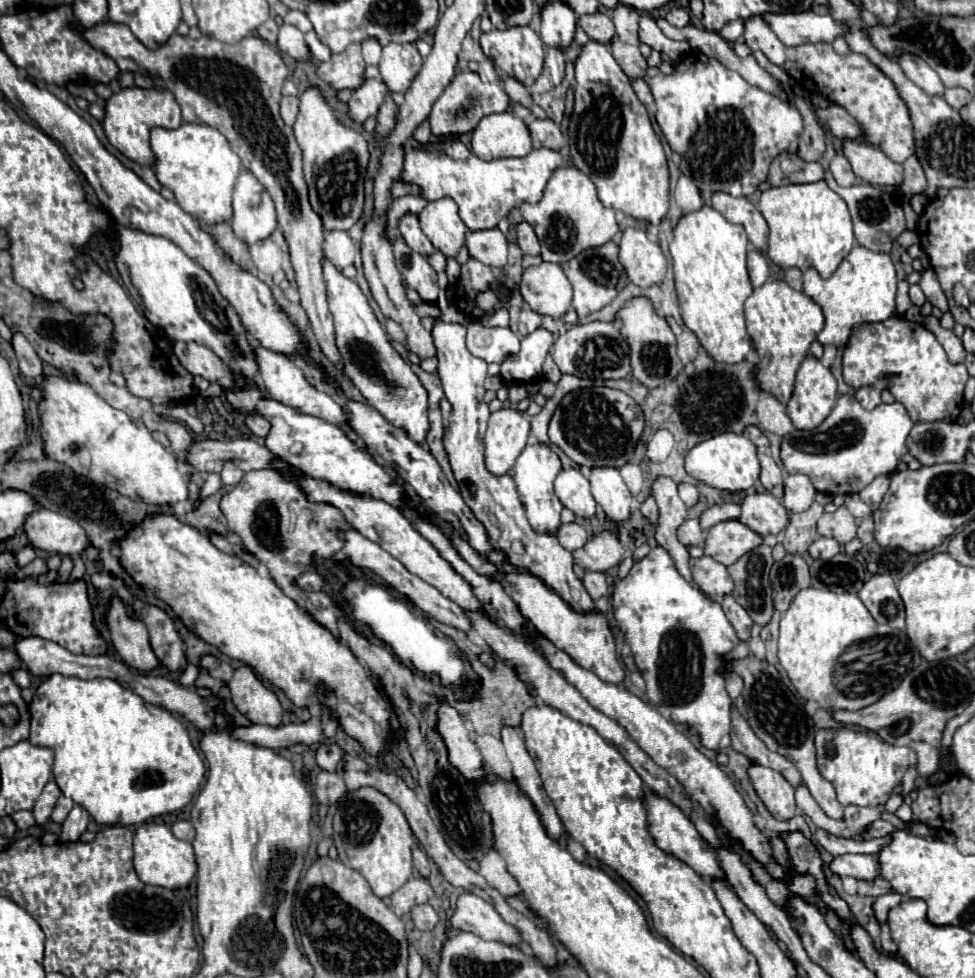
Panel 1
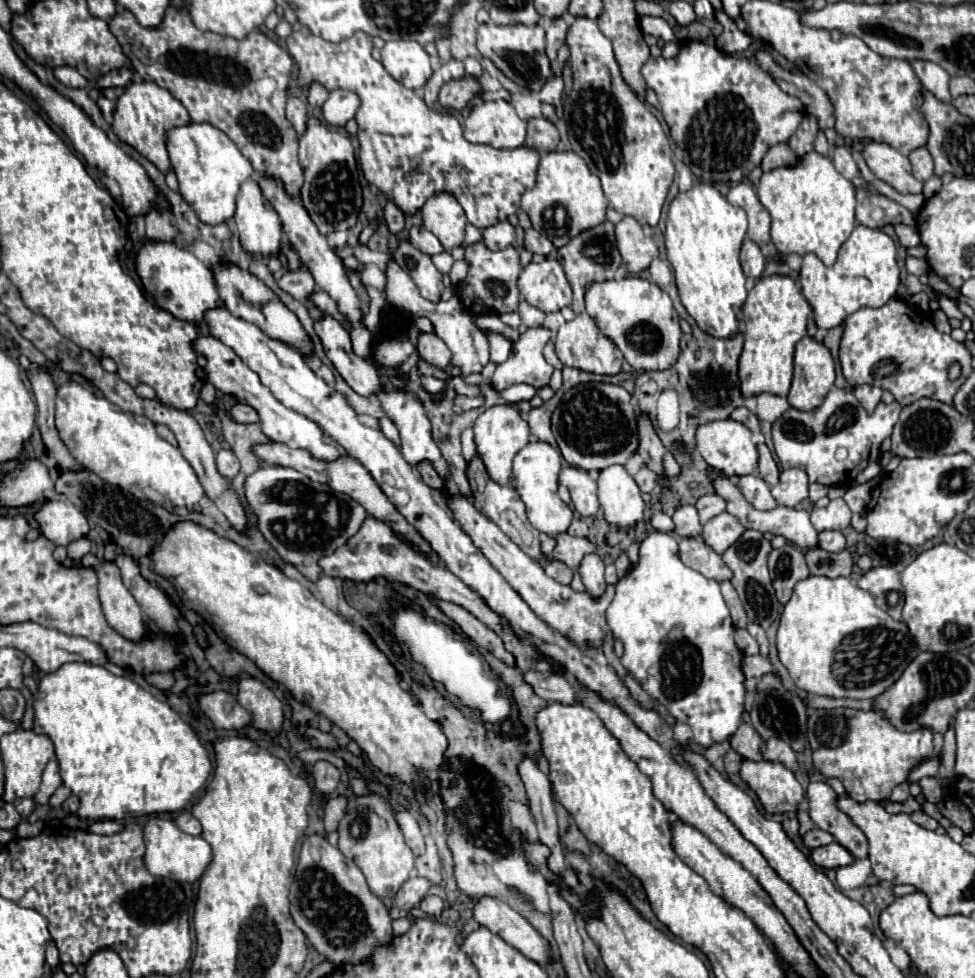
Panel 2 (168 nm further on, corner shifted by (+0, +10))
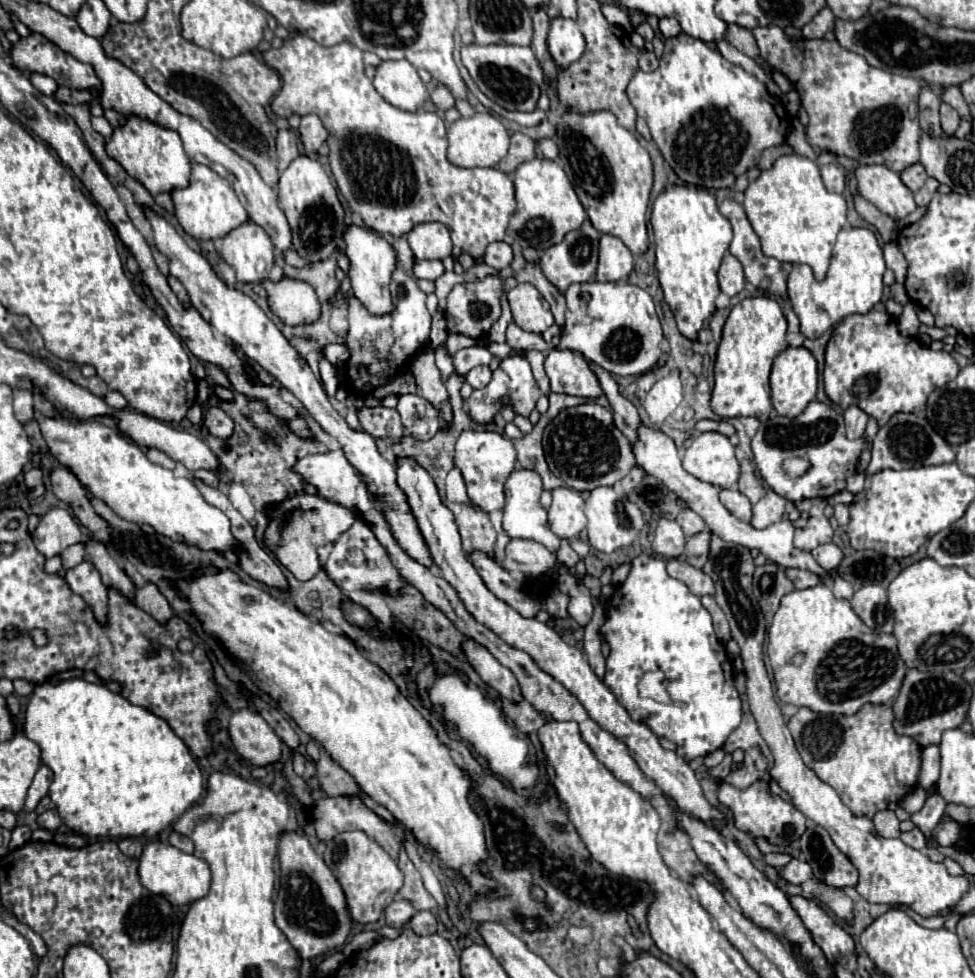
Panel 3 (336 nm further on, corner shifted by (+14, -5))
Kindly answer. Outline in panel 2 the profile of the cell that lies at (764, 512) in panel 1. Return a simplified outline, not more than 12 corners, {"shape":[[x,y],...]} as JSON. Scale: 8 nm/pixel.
{"shape":[[754,475],[738,479],[744,499],[760,511],[778,503],[770,485]]}

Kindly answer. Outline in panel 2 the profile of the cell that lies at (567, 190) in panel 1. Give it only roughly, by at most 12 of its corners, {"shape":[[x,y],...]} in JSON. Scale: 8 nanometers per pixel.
{"shape":[[572,151],[540,159],[520,209],[560,249],[604,223],[600,179]]}

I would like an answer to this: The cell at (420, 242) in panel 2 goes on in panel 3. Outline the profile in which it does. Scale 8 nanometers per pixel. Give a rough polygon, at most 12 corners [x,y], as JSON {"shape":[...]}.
{"shape":[[416,260],[414,276],[436,280],[444,274],[440,260]]}

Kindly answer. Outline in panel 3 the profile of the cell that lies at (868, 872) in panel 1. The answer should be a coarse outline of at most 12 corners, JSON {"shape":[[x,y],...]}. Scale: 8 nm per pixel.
{"shape":[[790,860],[778,872],[790,884],[812,878],[804,860]]}

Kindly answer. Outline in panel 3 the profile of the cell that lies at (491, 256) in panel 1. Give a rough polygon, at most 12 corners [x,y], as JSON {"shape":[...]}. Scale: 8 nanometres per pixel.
{"shape":[[492,242],[484,262],[504,270],[512,264],[512,248],[506,242]]}

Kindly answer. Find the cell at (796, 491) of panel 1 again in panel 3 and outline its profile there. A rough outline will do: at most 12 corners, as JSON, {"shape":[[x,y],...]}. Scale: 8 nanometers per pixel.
{"shape":[[768,490],[752,506],[754,528],[782,520],[786,498]]}

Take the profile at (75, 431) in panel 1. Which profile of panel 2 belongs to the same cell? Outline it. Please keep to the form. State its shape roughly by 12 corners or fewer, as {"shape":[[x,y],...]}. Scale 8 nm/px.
{"shape":[[76,381],[56,429],[82,467],[140,499],[196,509],[204,489],[156,425]]}

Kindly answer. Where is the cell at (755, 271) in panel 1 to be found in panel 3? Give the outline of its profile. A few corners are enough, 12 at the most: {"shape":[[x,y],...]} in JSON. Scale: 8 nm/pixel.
{"shape":[[724,254],[720,292],[736,296],[746,284],[742,264]]}

